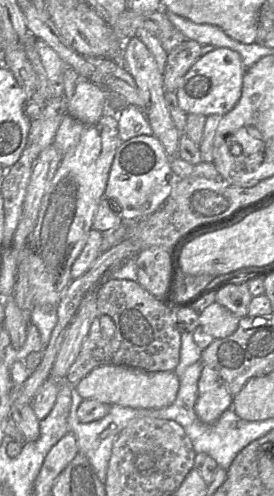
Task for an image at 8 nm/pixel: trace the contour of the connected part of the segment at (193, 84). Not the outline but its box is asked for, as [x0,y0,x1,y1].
[176,47,246,115]

